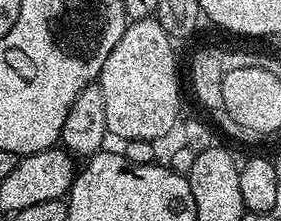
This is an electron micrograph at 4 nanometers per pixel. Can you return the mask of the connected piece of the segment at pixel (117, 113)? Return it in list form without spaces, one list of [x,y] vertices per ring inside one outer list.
[[[155,16],[151,17],[138,17],[129,20],[127,27],[122,31],[122,39],[118,39],[118,43],[114,43],[114,51],[110,51],[110,55],[106,59],[106,63],[102,63],[102,71],[98,78],[98,84],[102,91],[102,99],[106,102],[106,127],[109,134],[114,138],[120,137],[121,142],[126,141],[151,141],[153,143],[159,142],[159,137],[164,137],[172,128],[177,125],[181,120],[180,117],[180,77],[176,74],[176,53],[172,50],[174,45],[173,38],[168,36],[168,33],[158,22],[156,22]]]

